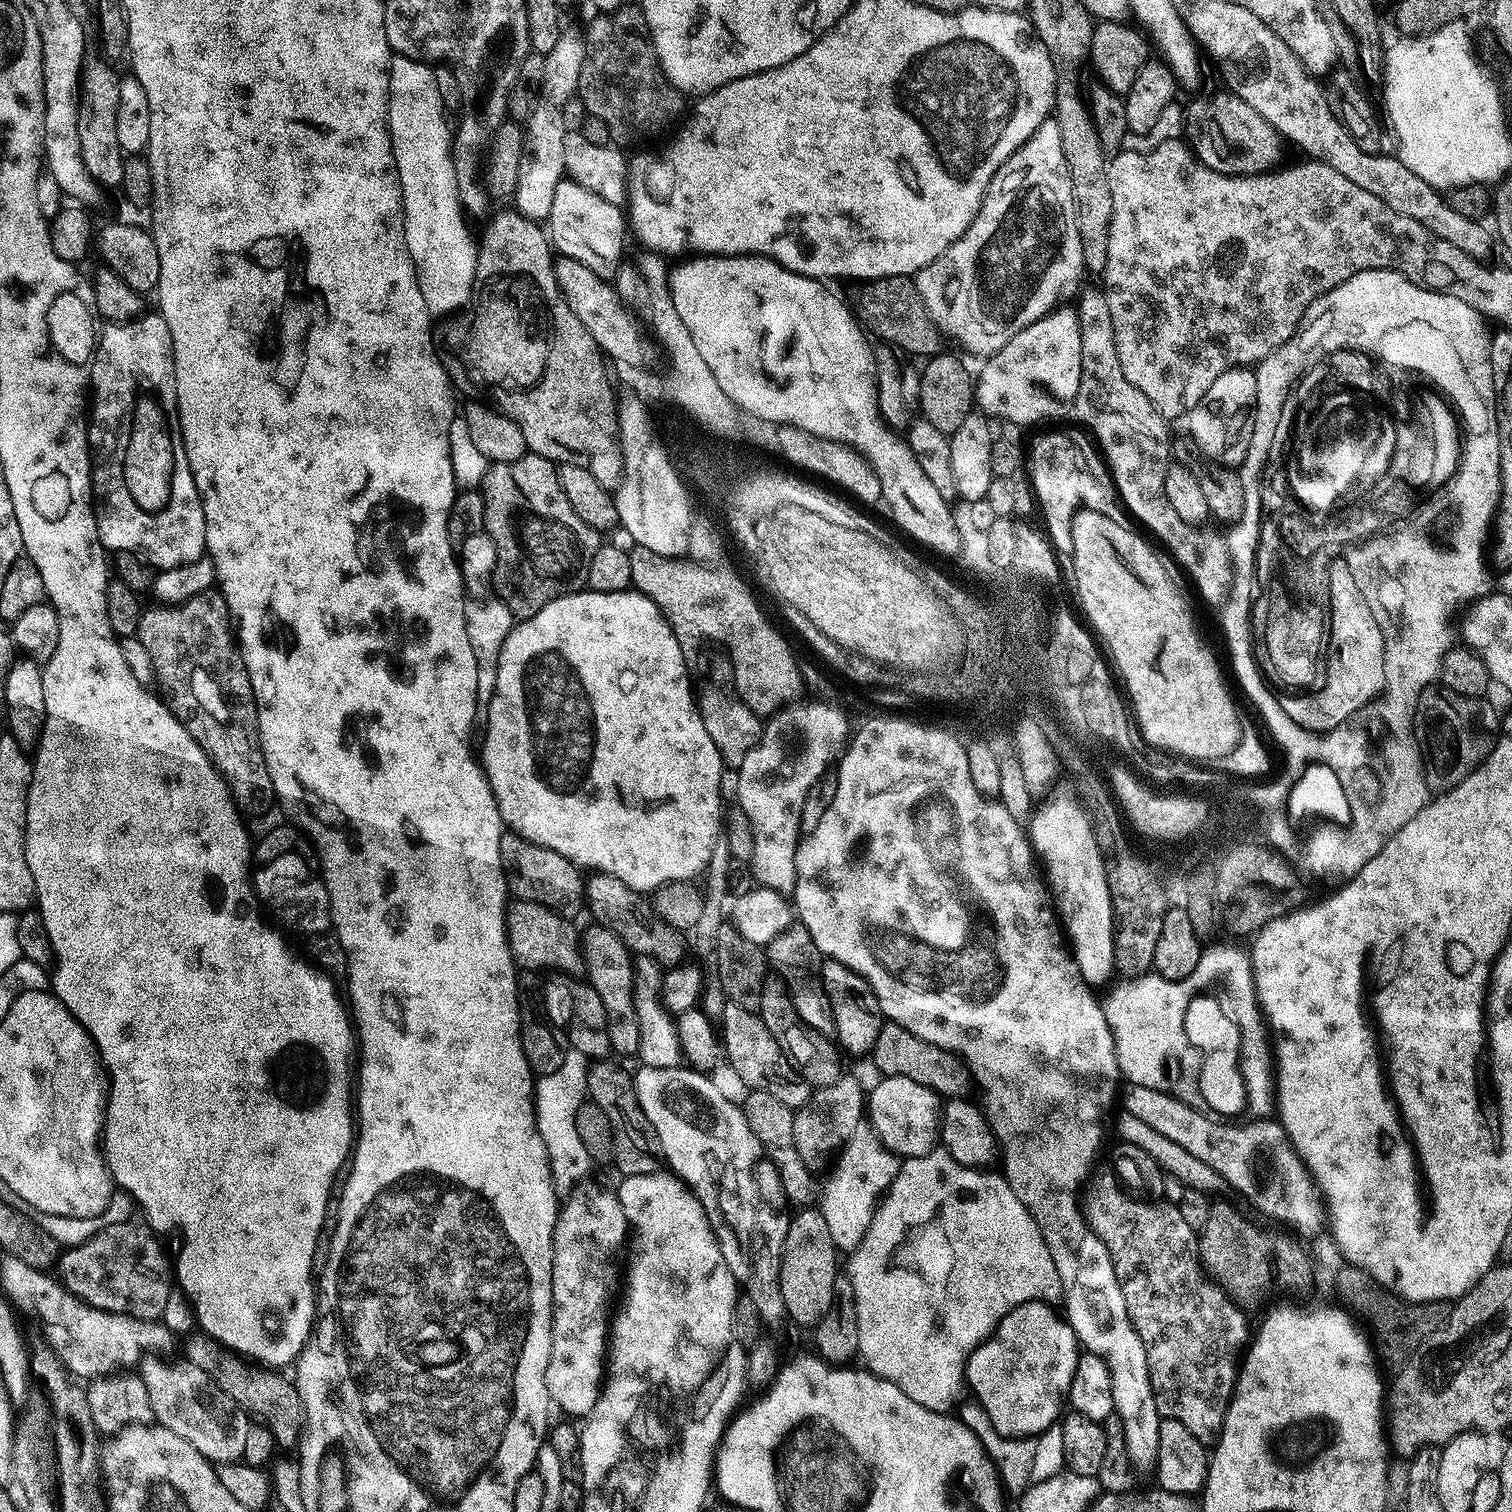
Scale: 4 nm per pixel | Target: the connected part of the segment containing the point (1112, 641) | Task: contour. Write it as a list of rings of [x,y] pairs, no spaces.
[[[1089,508],[1077,511],[1073,519],[1072,534],[1073,552],[1070,561],[1072,576],[1076,579],[1076,596],[1080,599],[1079,611],[1090,625],[1091,631],[1104,639],[1104,644],[1112,655],[1111,663],[1118,676],[1120,671],[1120,676],[1124,679],[1122,688],[1127,699],[1136,699],[1140,721],[1148,739],[1196,756],[1212,756],[1213,753],[1225,752],[1225,749],[1231,748],[1237,735],[1237,701],[1232,701],[1228,684],[1220,673],[1220,664],[1216,661],[1215,654],[1208,649],[1207,642],[1200,637],[1196,616],[1192,613],[1183,590],[1168,573],[1163,558],[1132,526],[1110,522],[1106,514],[1098,514]]]

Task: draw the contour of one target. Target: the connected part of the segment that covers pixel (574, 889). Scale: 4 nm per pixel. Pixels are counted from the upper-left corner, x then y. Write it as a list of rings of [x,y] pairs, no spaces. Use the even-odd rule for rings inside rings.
[[[511,830],[505,831],[503,838],[500,839],[500,853],[504,879],[507,880],[508,891],[513,897],[538,902],[561,914],[569,914],[568,912],[576,912],[582,908],[585,903],[585,877],[581,869],[562,854],[546,846],[538,846],[525,836],[521,836],[519,832]]]

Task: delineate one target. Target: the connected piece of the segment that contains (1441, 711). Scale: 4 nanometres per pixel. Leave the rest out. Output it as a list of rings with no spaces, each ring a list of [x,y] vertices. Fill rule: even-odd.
[[[1429,686],[1422,690],[1416,703],[1412,730],[1429,789],[1447,790],[1458,786],[1458,782],[1475,772],[1495,748],[1502,720],[1486,701],[1475,696],[1463,696],[1443,686]]]

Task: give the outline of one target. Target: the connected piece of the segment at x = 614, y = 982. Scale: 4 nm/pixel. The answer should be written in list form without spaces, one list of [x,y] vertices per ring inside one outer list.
[[[592,926],[592,929],[582,936],[582,951],[587,981],[598,994],[598,998],[602,998],[602,1006],[606,1006],[612,1052],[615,1055],[635,1057],[640,1050],[640,1035],[634,983],[632,984],[633,953],[629,952],[628,947],[610,929],[603,926]]]

